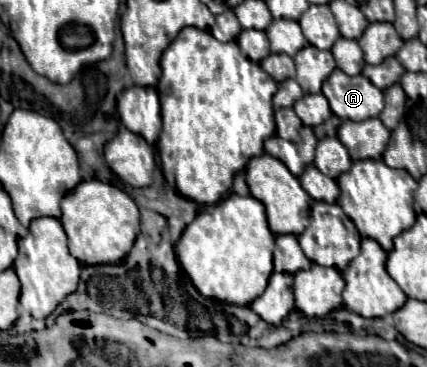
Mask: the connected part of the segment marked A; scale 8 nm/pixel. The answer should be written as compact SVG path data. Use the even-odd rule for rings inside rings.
M335 69L323 83L323 95L339 119L365 121L383 111L383 91L363 75L351 77L341 69Z

